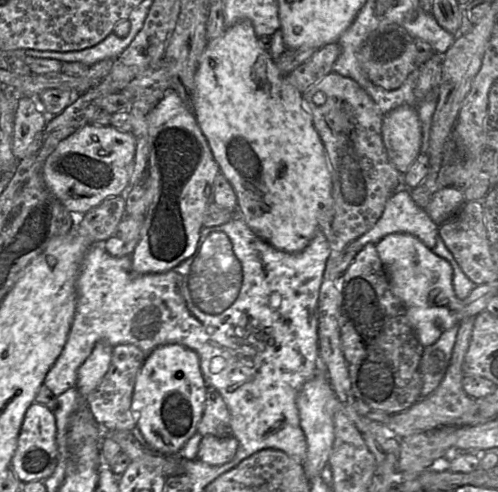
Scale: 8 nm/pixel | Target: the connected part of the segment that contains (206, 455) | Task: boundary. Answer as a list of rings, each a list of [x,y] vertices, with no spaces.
[[[203,436],[199,445],[197,460],[211,466],[220,466],[232,460],[238,448],[238,440],[233,436]]]

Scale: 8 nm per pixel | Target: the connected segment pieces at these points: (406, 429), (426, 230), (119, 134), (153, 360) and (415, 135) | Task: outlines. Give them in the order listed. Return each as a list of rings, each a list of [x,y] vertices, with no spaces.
[[[471,316],[460,323],[453,348],[451,367],[448,367],[446,375],[438,388],[429,396],[421,398],[408,410],[391,415],[385,426],[393,436],[404,438],[445,426],[479,425],[475,424],[478,400],[468,396],[462,386],[462,379],[464,377],[462,367],[470,345],[474,321],[475,317]]]
[[[405,190],[394,193],[374,227],[351,244],[357,253],[365,245],[375,245],[390,234],[407,233],[417,237],[429,249],[433,249],[438,232],[439,225],[430,219],[426,209],[415,203],[410,191]]]
[[[88,124],[58,144],[43,165],[43,179],[51,193],[78,219],[105,199],[126,194],[135,152],[131,132]]]
[[[167,344],[146,355],[136,378],[131,409],[136,415],[136,426],[155,451],[179,456],[182,447],[197,432],[206,389],[199,356],[192,349],[181,344]]]
[[[401,105],[384,115],[382,139],[390,162],[405,174],[422,147],[422,126],[416,106]]]

